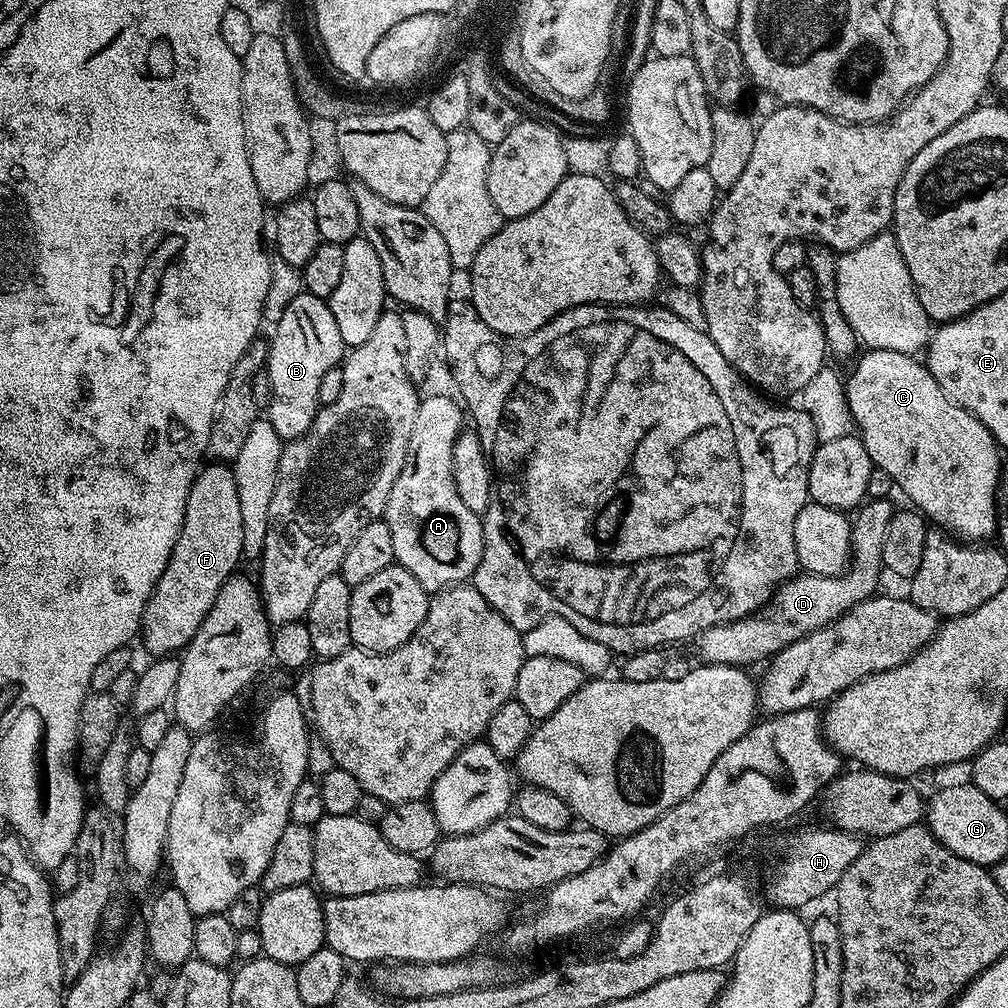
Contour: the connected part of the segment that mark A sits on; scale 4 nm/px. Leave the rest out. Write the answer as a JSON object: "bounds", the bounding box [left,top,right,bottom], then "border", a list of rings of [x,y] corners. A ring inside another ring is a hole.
{"bounds":[382,395,484,594],"border":[[[426,395],[421,399],[404,465],[390,490],[382,517],[390,526],[395,563],[410,570],[430,594],[471,581],[484,549],[481,517],[462,503],[454,486],[454,442],[465,427],[466,412],[453,400],[448,396]]]}

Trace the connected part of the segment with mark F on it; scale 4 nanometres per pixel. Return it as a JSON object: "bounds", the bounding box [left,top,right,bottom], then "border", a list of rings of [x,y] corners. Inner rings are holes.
{"bounds":[139,462,243,658],"border":[[[224,462],[205,463],[190,486],[190,498],[186,498],[182,530],[178,534],[178,542],[174,542],[170,562],[166,562],[166,570],[162,570],[162,578],[158,578],[144,616],[140,619],[139,635],[144,636],[145,650],[153,652],[151,655],[156,658],[183,650],[194,638],[194,634],[198,634],[198,626],[202,626],[206,614],[210,614],[210,606],[214,606],[218,590],[222,590],[224,583],[239,569],[236,567],[243,556],[242,509],[238,503],[238,486],[234,482],[232,469]]]}

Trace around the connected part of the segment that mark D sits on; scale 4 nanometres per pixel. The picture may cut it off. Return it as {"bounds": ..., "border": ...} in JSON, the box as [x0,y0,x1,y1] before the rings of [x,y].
{"bounds":[700,499,894,666],"border":[[[891,499],[868,500],[860,505],[852,520],[852,554],[848,567],[839,576],[809,576],[797,574],[784,581],[772,594],[772,599],[751,616],[719,624],[700,633],[700,660],[705,664],[735,664],[749,666],[755,660],[763,661],[781,652],[786,646],[798,642],[806,634],[845,616],[855,604],[877,595],[882,573],[882,542],[886,526],[894,511]]]}

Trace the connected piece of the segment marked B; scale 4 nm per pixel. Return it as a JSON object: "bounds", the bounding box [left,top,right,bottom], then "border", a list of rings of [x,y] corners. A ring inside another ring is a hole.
{"bounds":[266,291,346,442],"border":[[[305,291],[300,292],[298,298],[294,298],[294,302],[290,302],[286,314],[282,314],[282,322],[278,322],[271,332],[266,371],[270,378],[272,397],[266,409],[266,418],[281,441],[287,442],[297,440],[299,436],[306,434],[306,430],[310,430],[321,407],[318,390],[321,389],[322,378],[328,370],[337,367],[343,361],[346,349],[342,342],[342,334],[338,334],[338,322],[334,322],[334,314],[328,301]]]}

